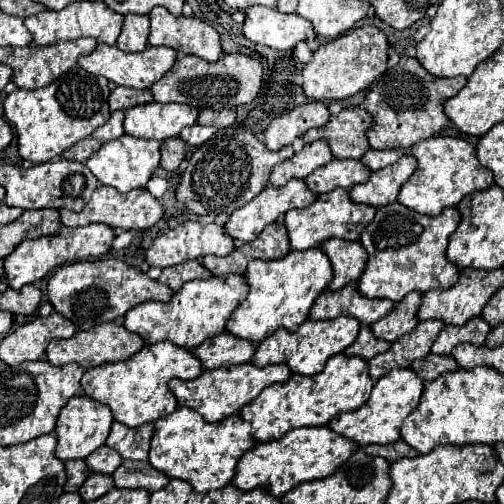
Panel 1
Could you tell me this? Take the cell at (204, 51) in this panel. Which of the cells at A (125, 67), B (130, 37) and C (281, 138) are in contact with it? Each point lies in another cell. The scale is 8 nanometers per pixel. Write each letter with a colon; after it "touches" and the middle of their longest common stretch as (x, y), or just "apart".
A: touches (164, 46)
B: touches (149, 30)
C: apart

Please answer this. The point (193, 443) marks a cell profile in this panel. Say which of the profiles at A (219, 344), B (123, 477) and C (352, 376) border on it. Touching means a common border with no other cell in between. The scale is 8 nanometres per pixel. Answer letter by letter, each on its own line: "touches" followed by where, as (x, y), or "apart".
A: apart
B: touches (158, 470)
C: touches (248, 426)

